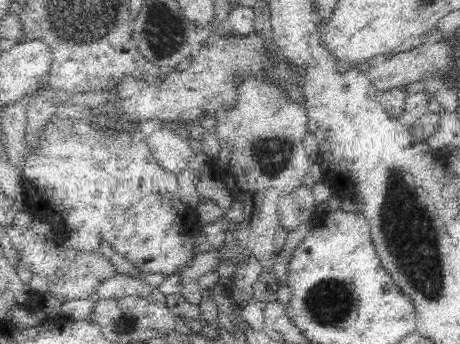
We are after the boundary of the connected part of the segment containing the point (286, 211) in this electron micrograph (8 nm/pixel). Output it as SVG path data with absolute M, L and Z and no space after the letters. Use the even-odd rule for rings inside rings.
M302 184L296 187L280 199L277 209L280 228L288 233L299 228L304 222L312 219L316 206L310 186Z

